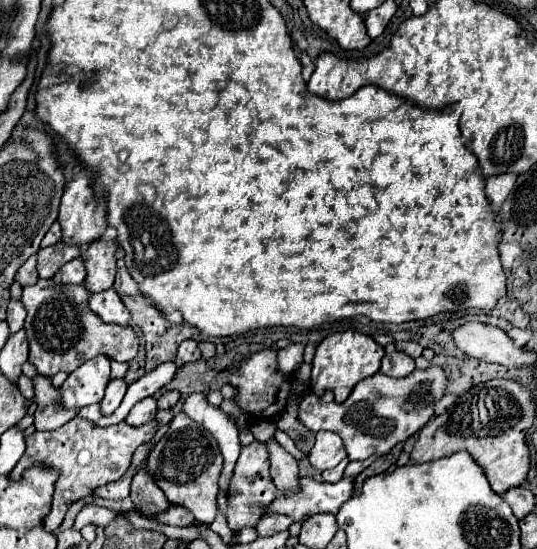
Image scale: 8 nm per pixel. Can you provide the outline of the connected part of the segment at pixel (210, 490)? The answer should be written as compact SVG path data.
M183 412L177 414L165 432L165 436L157 442L155 450L149 456L147 470L155 476L157 486L165 492L171 504L185 506L193 512L195 520L203 524L211 524L217 512L217 480L223 470L223 456L217 446L217 440L197 422L187 418Z

